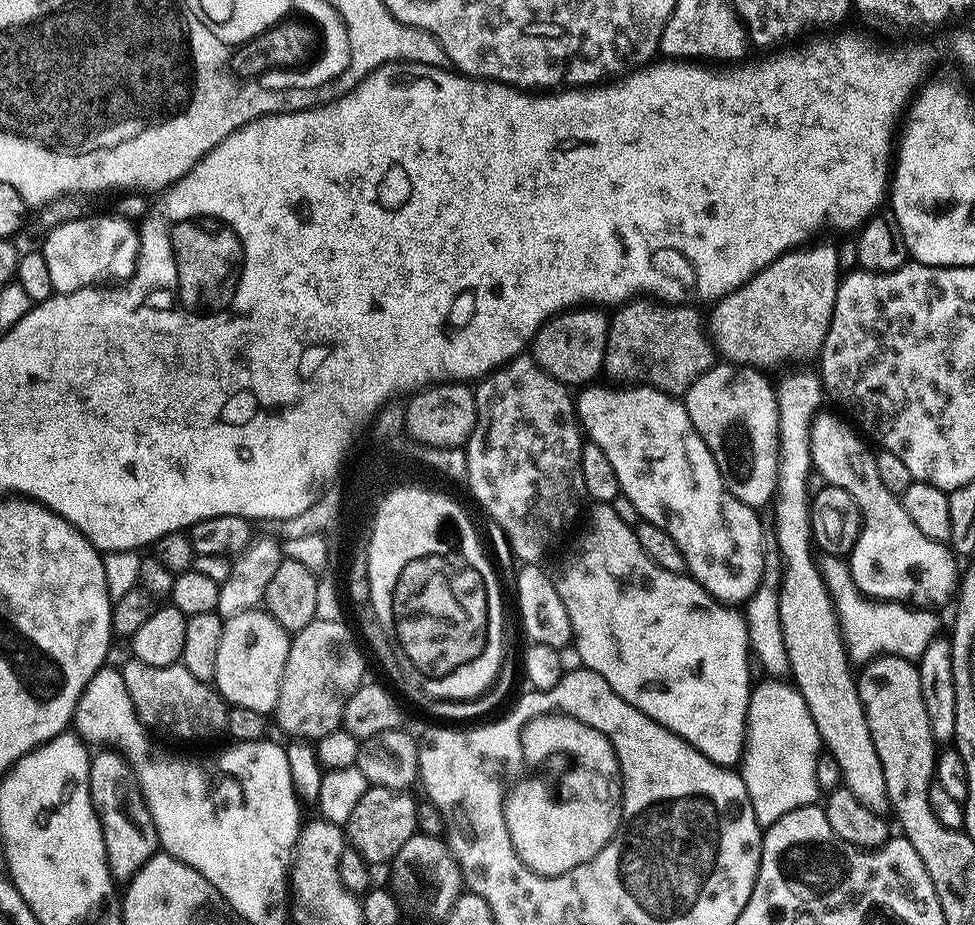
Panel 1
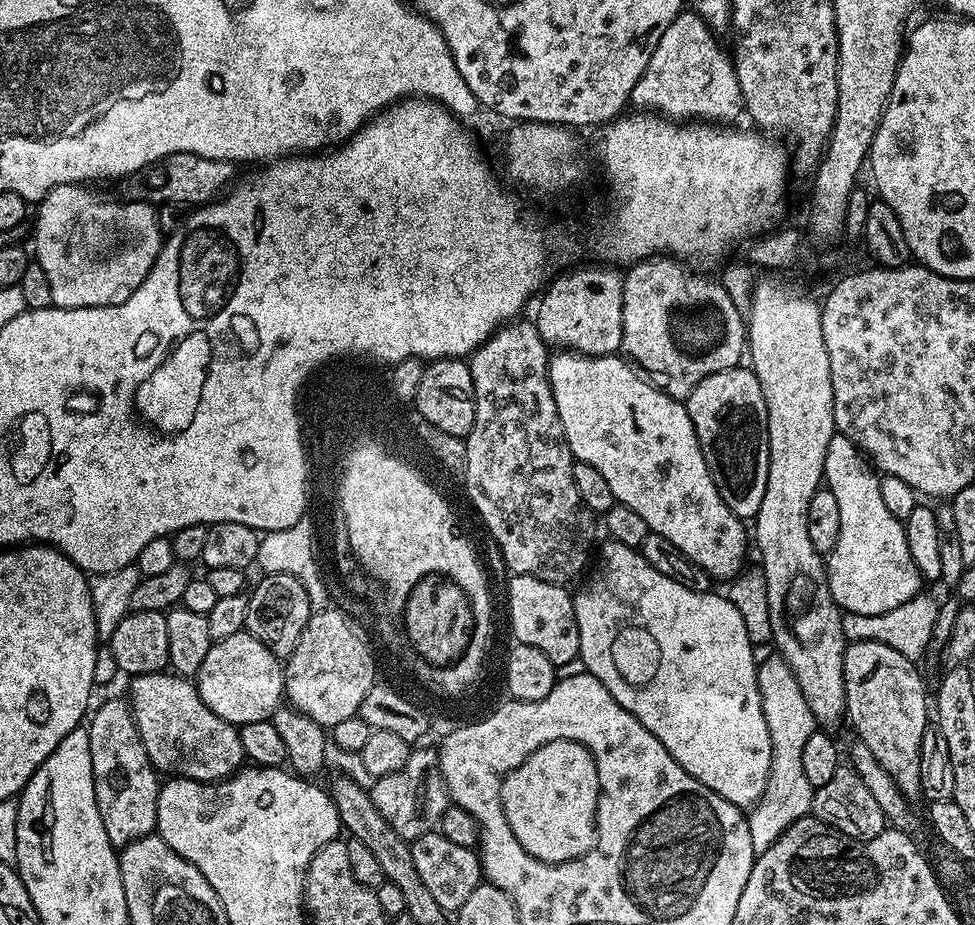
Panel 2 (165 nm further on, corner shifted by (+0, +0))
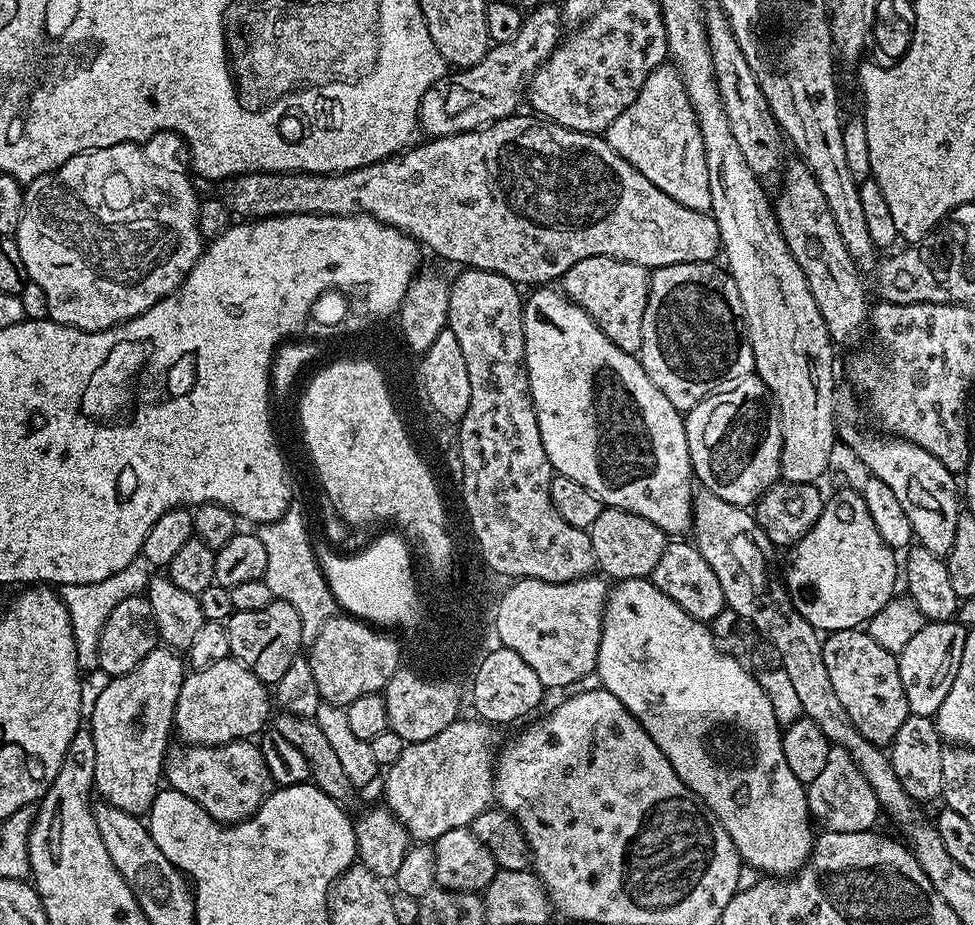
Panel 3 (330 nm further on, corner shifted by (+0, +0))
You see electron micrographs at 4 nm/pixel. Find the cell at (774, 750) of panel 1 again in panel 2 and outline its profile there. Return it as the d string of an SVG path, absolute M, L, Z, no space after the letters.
M773 654L759 661L756 681L762 698L762 714L766 714L766 730L770 730L770 776L766 778L762 798L752 805L746 816L750 826L750 846L759 854L770 850L791 824L811 813L814 790L802 770L802 749L818 725L794 671L781 655Z

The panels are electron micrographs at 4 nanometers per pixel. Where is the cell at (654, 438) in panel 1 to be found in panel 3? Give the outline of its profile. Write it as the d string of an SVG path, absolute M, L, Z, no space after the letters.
M540 286L533 292L536 293L524 300L524 365L528 371L528 385L532 395L532 405L538 418L542 446L546 450L546 458L552 464L553 473L566 478L574 478L574 482L586 486L586 490L594 493L600 499L601 505L632 511L660 527L669 537L683 537L692 526L692 497L694 495L694 487L692 488L694 473L684 429L684 416L672 405L670 398L666 398L666 394L662 394L662 390L658 390L658 386L650 382L639 359L631 352L618 350L618 346L614 346L614 342L610 342L610 338L602 334L602 330L592 321L590 314L586 314L586 310L582 310L573 300L569 300L563 291L552 286Z

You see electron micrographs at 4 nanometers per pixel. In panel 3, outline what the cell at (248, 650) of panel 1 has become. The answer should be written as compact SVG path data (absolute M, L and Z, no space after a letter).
M227 658L185 675L176 703L174 732L188 746L247 740L265 731L268 704L270 708L270 692L266 685L246 665Z

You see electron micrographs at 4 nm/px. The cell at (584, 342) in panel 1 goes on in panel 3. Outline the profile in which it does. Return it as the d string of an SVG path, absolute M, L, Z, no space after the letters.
M609 256L582 258L561 276L558 284L565 296L573 300L623 352L639 353L642 346L642 314L648 305L649 269L634 262L615 260Z

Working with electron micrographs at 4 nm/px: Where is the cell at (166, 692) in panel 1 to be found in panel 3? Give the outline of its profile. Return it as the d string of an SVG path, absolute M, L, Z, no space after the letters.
M251 739L180 748L173 747L166 757L167 787L198 802L198 806L202 806L202 810L206 810L206 814L220 824L239 824L241 820L250 819L274 791L266 758L262 758L259 743Z

